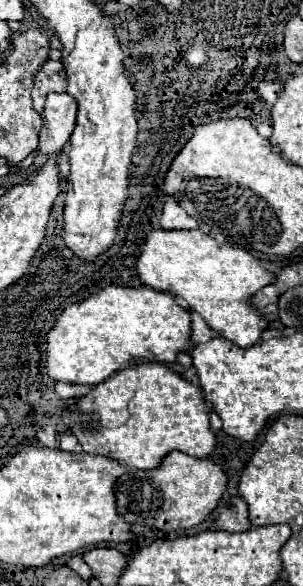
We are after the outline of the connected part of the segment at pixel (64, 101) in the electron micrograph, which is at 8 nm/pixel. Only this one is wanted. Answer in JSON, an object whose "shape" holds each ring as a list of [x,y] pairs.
{"shape":[[[51,92],[43,110],[43,128],[39,134],[39,154],[33,168],[39,168],[49,154],[65,148],[75,128],[77,102],[69,94]]]}

